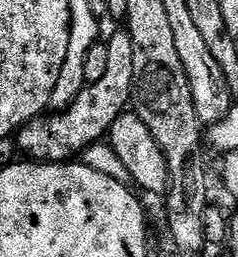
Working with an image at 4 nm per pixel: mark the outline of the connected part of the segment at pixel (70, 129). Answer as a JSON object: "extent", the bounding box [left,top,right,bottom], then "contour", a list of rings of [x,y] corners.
{"extent":[17,37,133,163],"contour":[[[122,37],[116,43],[113,41],[107,43],[107,52],[109,53],[109,66],[105,68],[105,73],[101,76],[101,81],[92,83],[83,88],[78,97],[71,100],[62,108],[60,115],[51,115],[44,113],[37,116],[33,121],[29,121],[17,132],[17,147],[20,152],[23,151],[28,160],[38,161],[40,163],[66,163],[74,160],[76,156],[87,150],[88,147],[94,147],[110,132],[113,121],[121,117],[132,106],[131,90],[133,89],[133,41],[130,37]]]}

